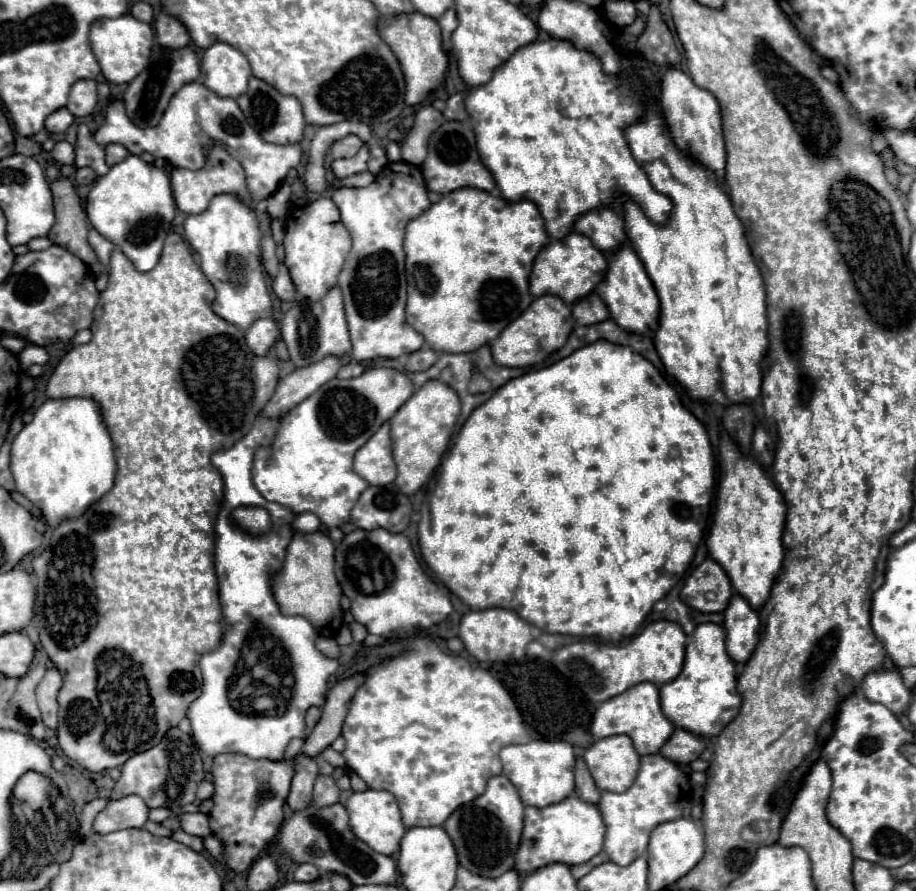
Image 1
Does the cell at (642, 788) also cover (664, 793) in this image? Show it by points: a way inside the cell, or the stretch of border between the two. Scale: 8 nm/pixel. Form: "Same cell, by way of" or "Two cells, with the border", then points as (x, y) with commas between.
Same cell, by way of (651, 794)

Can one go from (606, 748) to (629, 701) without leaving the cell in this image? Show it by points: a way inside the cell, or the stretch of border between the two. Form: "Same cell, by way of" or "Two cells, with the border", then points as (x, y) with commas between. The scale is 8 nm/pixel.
Two cells, with the border (596, 740), (612, 737), (613, 735), (628, 735), (632, 739), (635, 749), (639, 752), (640, 756)

